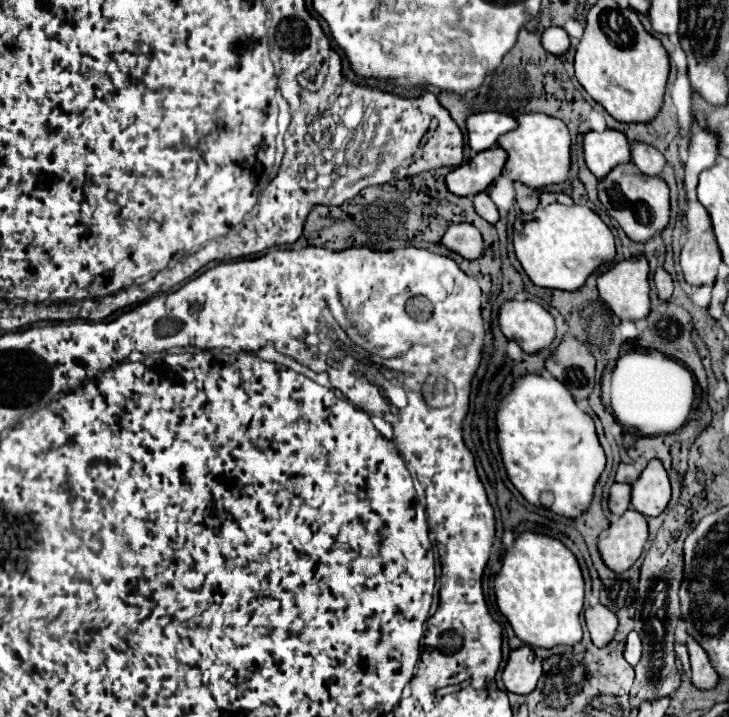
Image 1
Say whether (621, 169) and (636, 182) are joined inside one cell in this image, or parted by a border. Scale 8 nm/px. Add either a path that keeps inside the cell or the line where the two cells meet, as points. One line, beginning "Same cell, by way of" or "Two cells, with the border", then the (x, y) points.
Same cell, by way of (628, 174)

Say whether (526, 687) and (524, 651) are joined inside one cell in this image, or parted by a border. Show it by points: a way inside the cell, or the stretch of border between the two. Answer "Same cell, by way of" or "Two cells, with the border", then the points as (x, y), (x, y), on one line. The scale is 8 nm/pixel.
Same cell, by way of (526, 669)

